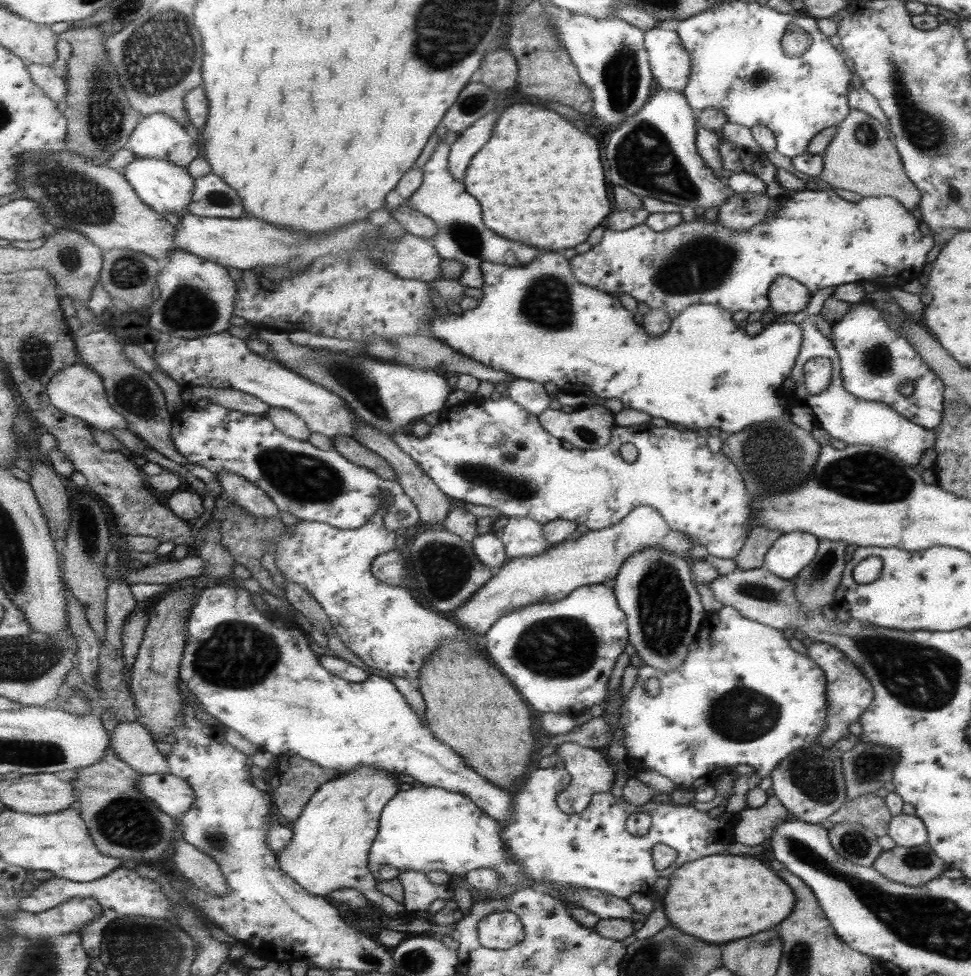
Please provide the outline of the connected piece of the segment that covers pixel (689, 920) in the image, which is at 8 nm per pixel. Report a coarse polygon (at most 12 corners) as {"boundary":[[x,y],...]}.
{"boundary":[[705,856],[663,898],[685,934],[724,945],[797,898],[761,860]]}

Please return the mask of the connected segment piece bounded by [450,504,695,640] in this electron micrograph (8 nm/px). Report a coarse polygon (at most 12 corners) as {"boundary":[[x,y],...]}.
{"boundary":[[639,505],[622,522],[509,558],[450,618],[483,640],[523,606],[612,583],[646,548],[694,561]]}

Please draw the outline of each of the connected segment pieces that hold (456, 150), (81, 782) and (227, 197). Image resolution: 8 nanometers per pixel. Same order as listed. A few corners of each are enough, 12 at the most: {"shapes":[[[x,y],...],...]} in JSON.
{"shapes":[[[499,110],[459,134],[450,171],[464,181],[473,156],[489,142]],[[110,746],[71,781],[107,856],[159,860],[177,818],[138,789],[143,775]],[[213,172],[196,179],[197,216],[247,216],[237,190]]]}

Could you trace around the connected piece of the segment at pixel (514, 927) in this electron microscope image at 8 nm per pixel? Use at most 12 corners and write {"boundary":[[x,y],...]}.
{"boundary":[[495,912],[478,924],[485,948],[507,950],[526,937],[518,914]]}

